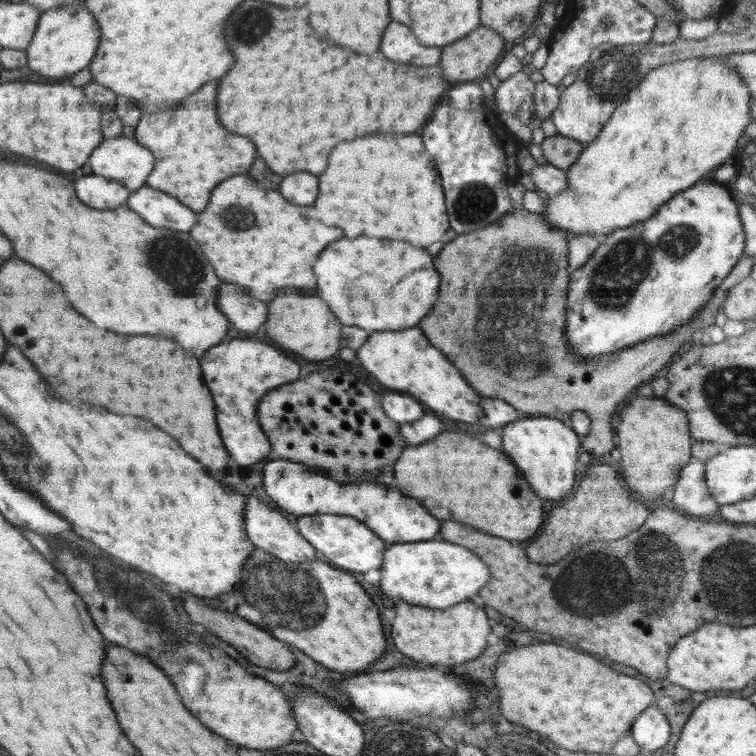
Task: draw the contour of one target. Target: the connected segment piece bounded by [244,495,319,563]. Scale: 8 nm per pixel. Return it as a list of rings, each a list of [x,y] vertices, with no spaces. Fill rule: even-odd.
[[[246,496],[246,510],[244,511],[244,526],[246,534],[253,546],[270,555],[274,555],[284,562],[299,562],[318,558],[317,550],[292,526],[290,521],[278,511],[271,509],[257,498]]]

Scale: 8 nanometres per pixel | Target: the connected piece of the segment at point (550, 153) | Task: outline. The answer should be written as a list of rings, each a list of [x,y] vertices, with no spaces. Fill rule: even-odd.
[[[557,134],[552,138],[546,138],[546,140],[542,141],[541,150],[544,157],[546,157],[547,164],[568,171],[570,166],[576,163],[585,147],[578,140]]]

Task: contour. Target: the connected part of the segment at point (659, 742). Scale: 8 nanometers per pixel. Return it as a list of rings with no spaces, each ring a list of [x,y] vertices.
[[[656,703],[651,704],[636,718],[632,726],[632,736],[642,750],[658,750],[670,739],[670,723],[664,711]]]

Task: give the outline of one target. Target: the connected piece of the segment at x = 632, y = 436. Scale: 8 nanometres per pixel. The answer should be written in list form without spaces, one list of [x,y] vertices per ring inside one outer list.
[[[637,397],[622,412],[616,431],[626,484],[637,500],[660,503],[666,488],[674,488],[682,467],[691,459],[691,433],[686,413],[663,397]]]

